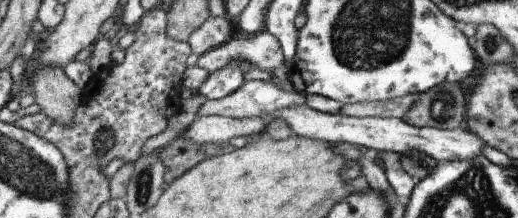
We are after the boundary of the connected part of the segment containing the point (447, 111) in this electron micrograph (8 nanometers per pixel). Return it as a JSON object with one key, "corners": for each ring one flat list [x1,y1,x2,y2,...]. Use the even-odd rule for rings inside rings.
{"corners":[[441,82,420,93,419,100,405,112,405,116,401,116,401,119,415,128,462,126,465,120,466,98,457,82]]}

